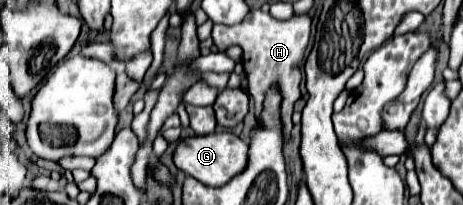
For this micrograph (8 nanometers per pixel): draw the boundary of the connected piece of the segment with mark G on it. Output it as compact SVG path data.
M212 132L206 136L188 136L178 140L174 150L174 164L188 176L196 178L206 186L224 186L232 174L244 170L244 162L248 162L248 144L242 142L232 132Z

